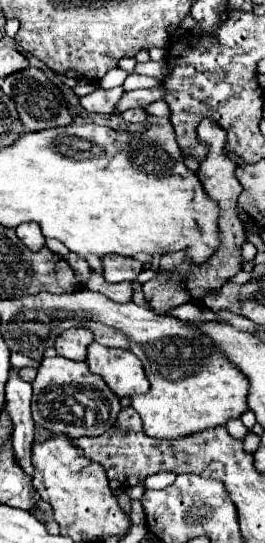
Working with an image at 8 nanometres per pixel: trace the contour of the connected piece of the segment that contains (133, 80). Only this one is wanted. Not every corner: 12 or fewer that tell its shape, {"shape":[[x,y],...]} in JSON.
{"shape":[[130,74],[122,88],[136,90],[136,88],[152,88],[158,82],[148,76]]}

